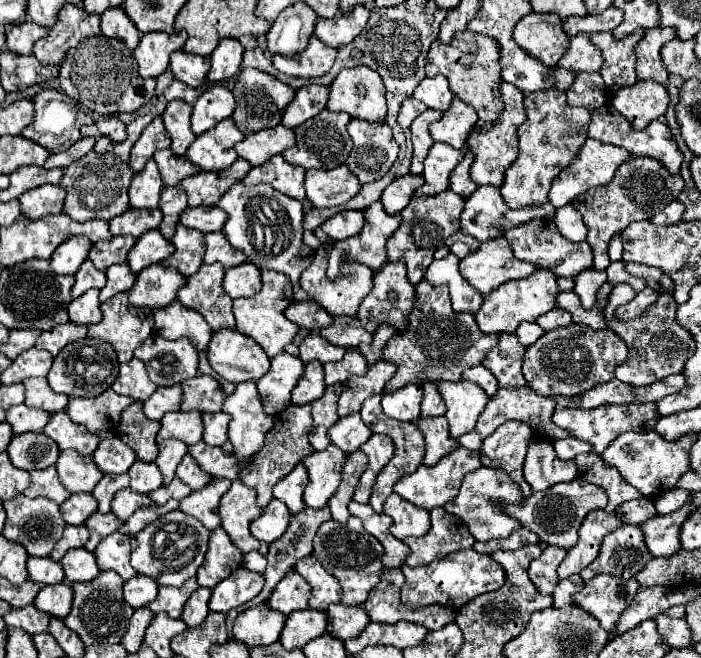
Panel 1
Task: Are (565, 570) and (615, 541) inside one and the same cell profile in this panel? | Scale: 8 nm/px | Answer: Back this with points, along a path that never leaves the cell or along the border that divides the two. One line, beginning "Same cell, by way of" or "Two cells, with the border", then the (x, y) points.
Two cells, with the border (580, 573), (598, 557), (604, 538), (610, 532), (620, 528), (623, 523)

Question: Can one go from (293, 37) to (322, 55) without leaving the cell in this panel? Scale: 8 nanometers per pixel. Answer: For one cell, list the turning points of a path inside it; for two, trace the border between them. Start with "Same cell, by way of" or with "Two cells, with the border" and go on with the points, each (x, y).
Two cells, with the border (274, 55), (281, 54), (287, 57), (296, 55), (306, 49), (310, 38), (314, 35)

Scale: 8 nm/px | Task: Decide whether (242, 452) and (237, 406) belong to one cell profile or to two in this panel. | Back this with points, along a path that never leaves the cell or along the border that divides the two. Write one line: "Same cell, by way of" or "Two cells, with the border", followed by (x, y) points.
Same cell, by way of (238, 429)

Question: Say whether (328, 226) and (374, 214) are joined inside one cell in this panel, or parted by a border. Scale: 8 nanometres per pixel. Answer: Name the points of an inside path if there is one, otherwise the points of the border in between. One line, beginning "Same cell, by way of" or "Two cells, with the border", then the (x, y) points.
Two cells, with the border (330, 242), (336, 241), (340, 243), (342, 240), (347, 240), (360, 233), (365, 222), (363, 211)

